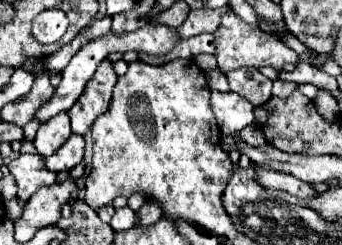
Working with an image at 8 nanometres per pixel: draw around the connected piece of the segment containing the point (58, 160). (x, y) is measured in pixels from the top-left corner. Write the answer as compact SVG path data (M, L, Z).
M71 134L71 138L49 158L45 158L45 168L51 172L63 172L71 170L83 160L83 150L85 150L85 140L77 134Z

